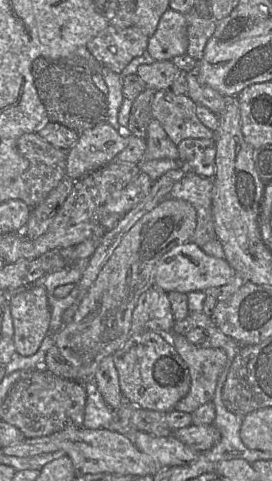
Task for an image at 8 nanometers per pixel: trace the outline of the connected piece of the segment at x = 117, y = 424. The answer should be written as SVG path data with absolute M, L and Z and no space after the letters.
M93 378L84 383L86 391L86 405L82 427L85 429L108 429L122 435L133 434L138 430L129 423L123 423L115 417L115 413L105 403L98 391Z

